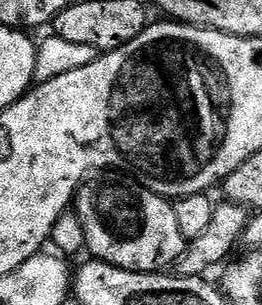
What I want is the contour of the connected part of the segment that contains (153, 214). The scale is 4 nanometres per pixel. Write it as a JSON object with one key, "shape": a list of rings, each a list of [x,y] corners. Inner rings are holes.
{"shape":[[[115,181],[108,189],[92,183],[79,186],[73,212],[85,229],[86,252],[96,261],[134,273],[170,270],[189,244],[177,227],[175,206],[168,198],[131,181]]]}

